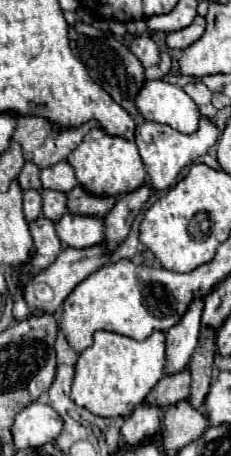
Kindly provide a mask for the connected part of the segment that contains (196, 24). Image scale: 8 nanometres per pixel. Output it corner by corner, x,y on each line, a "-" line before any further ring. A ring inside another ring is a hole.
196,16
194,22
182,30
176,30
176,32
170,32
166,36
166,44
170,48
188,48
190,44
194,44
202,34
204,34
204,26
206,26
206,20
202,16

